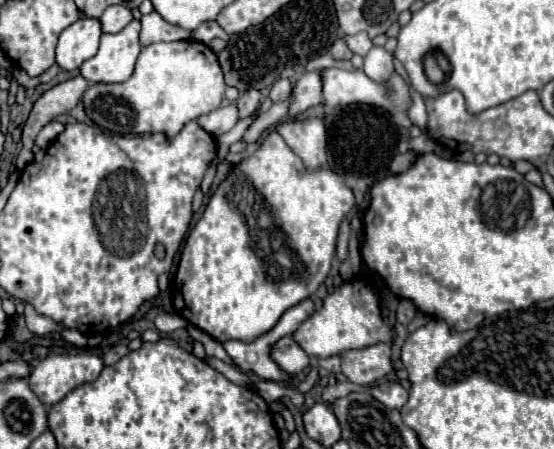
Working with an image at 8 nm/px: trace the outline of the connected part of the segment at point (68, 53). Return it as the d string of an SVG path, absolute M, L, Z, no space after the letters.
M80 18L72 26L68 26L58 40L56 62L60 68L72 72L82 66L84 60L92 58L98 50L98 40L102 36L102 26L98 18Z

